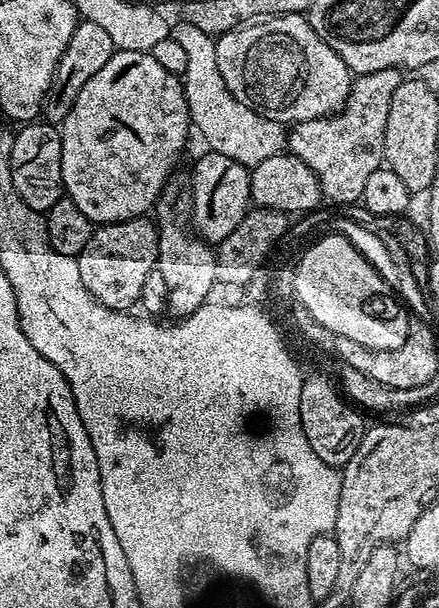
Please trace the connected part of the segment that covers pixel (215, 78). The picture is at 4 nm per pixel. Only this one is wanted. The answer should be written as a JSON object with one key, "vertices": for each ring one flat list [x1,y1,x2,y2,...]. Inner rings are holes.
{"vertices":[[185,22,173,25,172,35,188,53,188,70,184,77,186,101,190,111,191,125,206,139,205,147,212,152,224,154,224,158,236,158,236,162,253,166,272,158,288,144,288,132,283,124,269,120,230,93,220,76,216,64,215,37,204,34,196,26]]}

